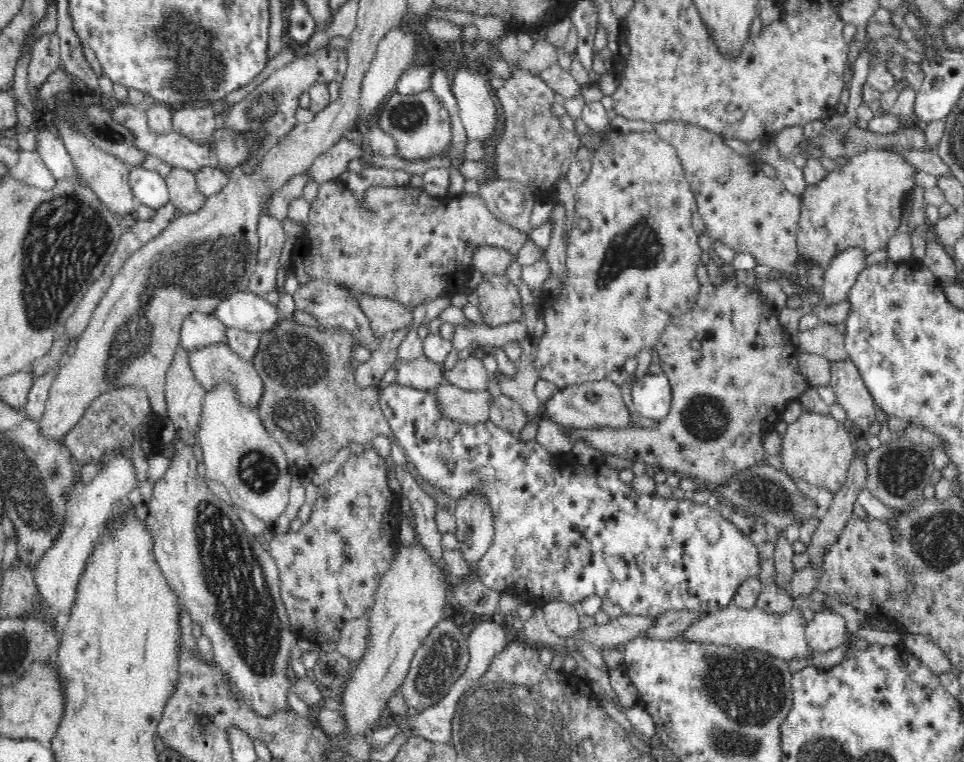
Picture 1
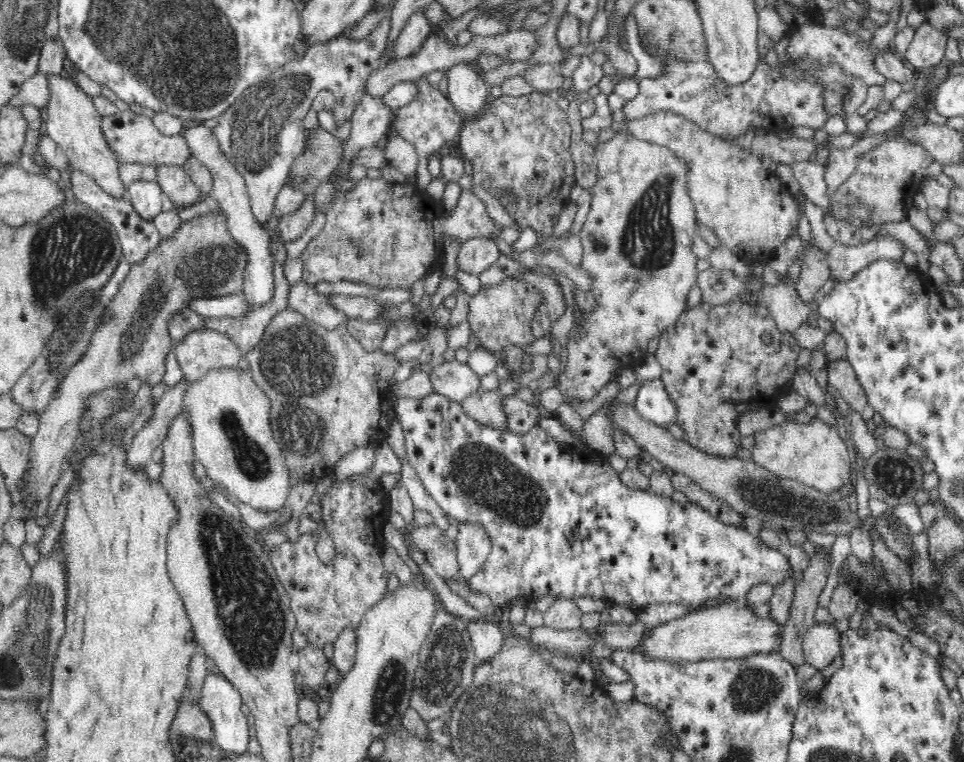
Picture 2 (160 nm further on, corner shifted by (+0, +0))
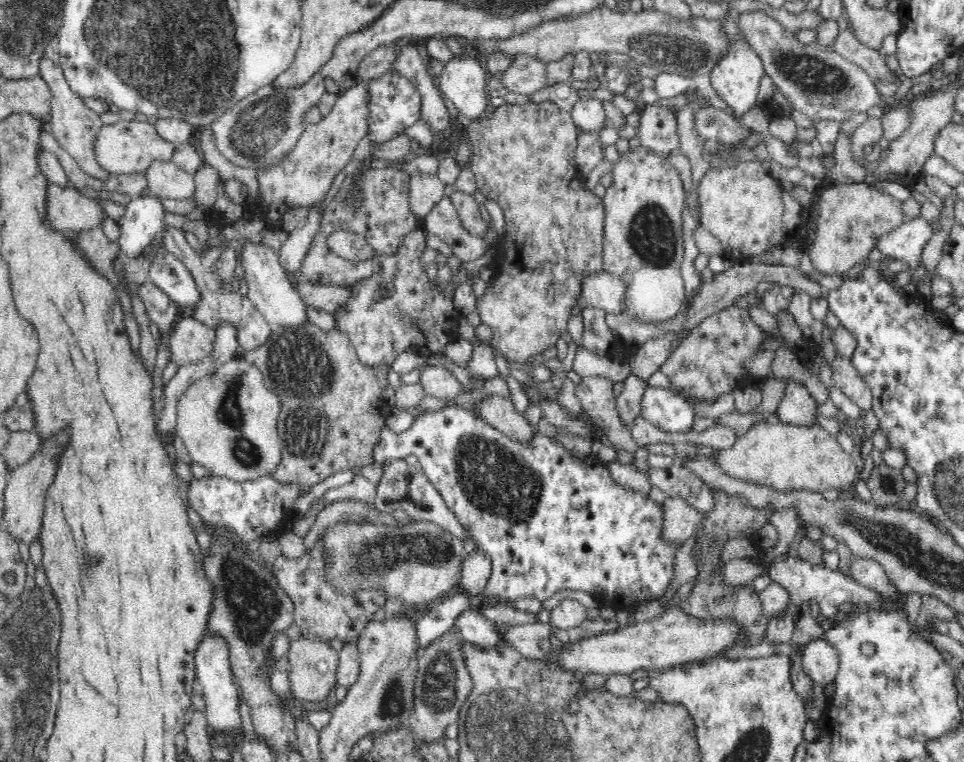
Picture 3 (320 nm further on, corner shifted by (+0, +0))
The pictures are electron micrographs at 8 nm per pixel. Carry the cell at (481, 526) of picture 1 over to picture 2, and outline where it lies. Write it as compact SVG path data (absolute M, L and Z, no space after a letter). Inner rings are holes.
M460 523L455 539L459 578L468 582L476 573L482 570L490 552L490 537L484 529L472 523Z

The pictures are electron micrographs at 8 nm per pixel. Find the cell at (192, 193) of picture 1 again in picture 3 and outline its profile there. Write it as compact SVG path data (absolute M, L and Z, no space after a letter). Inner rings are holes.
M154 160L144 172L147 186L152 194L170 200L184 200L193 196L194 177L182 170L176 163Z

